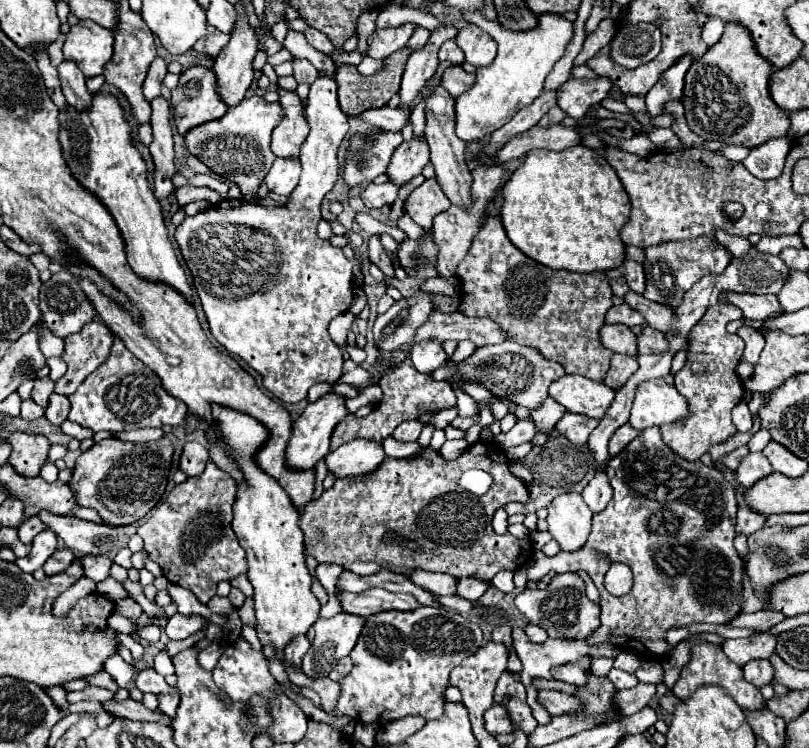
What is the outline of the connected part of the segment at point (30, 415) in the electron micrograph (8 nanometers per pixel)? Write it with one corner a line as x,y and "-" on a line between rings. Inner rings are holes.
23,399
21,401
21,417
23,419
29,419
29,421
33,421
33,419
39,419
39,417
43,417
43,407
39,407
39,405
35,405
31,399

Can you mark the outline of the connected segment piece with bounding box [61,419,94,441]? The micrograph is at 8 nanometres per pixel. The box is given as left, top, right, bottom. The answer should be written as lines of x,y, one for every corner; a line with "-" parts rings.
69,419
61,425
61,431
63,431
63,433
67,433
69,437
79,439
79,441
92,438
94,435
94,432
90,429
83,428
81,425
77,425
77,423
73,423
73,421
69,421

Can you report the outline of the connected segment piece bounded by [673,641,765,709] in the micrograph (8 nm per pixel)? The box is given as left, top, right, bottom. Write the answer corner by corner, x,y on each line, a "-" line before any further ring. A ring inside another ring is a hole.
695,641
693,647
691,647
691,659
689,663
681,669
681,675
679,675
679,681
675,683
673,687
673,693
675,697
679,697
681,701
685,701
685,697
689,699
689,695
699,687
699,685
721,685
725,691
729,691
729,695
737,701
739,707
743,709
763,709
765,701
759,693
759,689
755,685
751,685
749,681
745,681
743,677
743,669
729,661
727,655
723,653
721,645
713,645
713,643
707,643
707,641

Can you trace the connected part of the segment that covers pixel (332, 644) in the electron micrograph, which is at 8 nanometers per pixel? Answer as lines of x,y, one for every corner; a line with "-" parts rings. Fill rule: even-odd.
337,613
329,619
317,619
315,639
301,659
301,671
311,679
327,677
341,657
347,657
357,643
363,617

